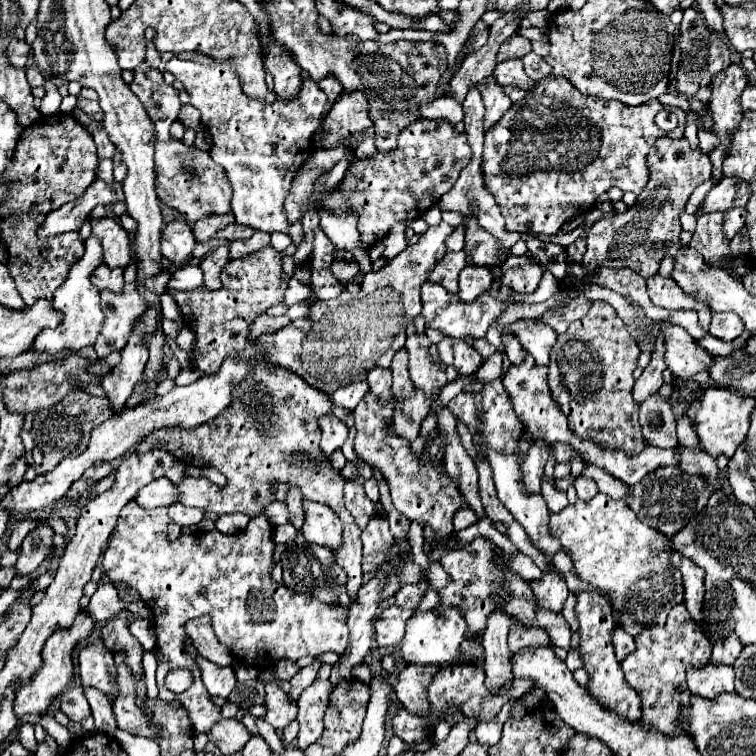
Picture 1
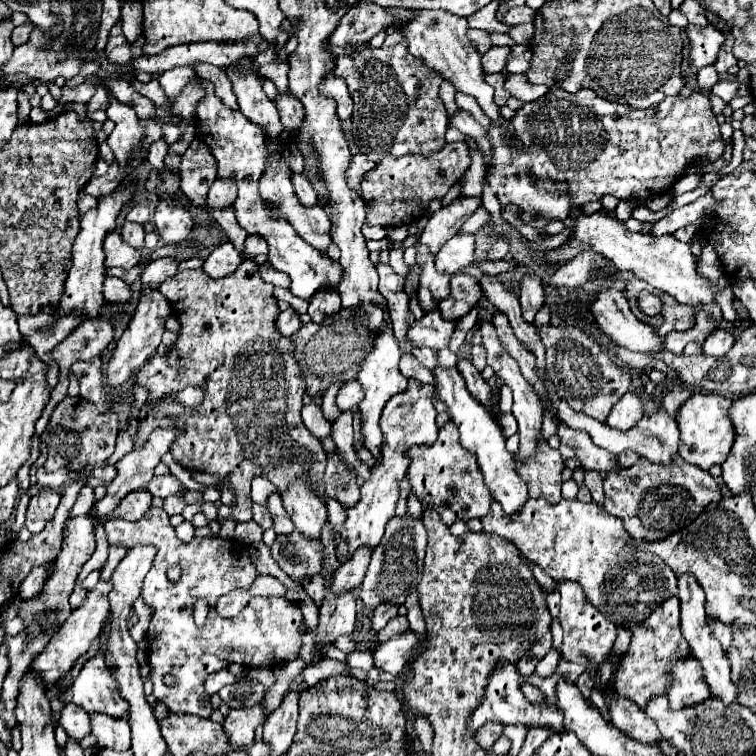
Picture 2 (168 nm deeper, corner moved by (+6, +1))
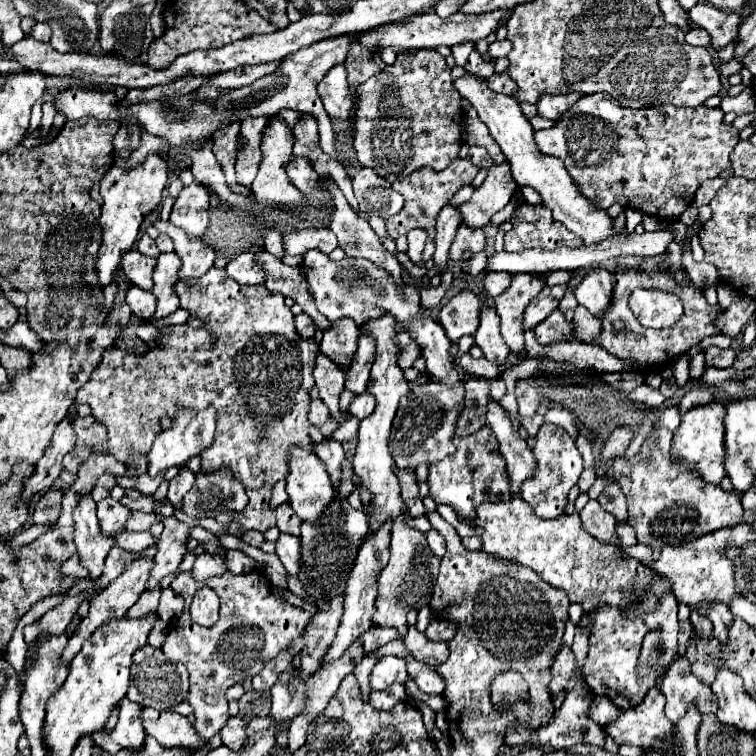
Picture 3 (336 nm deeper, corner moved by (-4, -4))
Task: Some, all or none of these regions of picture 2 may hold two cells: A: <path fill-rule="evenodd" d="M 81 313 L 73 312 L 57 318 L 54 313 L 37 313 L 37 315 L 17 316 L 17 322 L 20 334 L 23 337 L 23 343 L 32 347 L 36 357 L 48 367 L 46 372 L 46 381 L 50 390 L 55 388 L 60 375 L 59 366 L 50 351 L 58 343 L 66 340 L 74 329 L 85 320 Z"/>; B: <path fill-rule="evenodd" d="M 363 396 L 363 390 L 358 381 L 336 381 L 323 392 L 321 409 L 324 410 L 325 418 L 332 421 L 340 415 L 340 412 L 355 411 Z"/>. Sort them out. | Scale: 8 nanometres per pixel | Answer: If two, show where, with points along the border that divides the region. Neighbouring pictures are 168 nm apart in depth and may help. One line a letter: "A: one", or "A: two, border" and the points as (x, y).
A: one
B: two, border (343, 382), (337, 390), (335, 397), (337, 407), (341, 411)

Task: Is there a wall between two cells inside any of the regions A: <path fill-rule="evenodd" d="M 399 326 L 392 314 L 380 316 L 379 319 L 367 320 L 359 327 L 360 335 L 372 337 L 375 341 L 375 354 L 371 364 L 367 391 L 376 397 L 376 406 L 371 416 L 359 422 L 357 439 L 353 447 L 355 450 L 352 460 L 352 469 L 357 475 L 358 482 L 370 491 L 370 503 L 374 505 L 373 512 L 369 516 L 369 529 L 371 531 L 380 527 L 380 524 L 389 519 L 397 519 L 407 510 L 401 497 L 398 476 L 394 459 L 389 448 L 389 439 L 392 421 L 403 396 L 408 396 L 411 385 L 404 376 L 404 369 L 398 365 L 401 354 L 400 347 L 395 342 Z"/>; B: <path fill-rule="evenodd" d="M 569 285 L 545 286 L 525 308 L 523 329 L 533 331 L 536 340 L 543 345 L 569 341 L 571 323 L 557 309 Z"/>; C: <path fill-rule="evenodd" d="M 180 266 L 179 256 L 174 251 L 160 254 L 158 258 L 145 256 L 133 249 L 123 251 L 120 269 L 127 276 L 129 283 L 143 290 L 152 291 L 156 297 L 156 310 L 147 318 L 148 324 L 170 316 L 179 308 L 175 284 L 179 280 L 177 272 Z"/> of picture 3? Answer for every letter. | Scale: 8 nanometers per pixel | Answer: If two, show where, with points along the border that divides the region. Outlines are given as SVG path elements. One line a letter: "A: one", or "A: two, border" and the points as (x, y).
A: one
B: two, border (557, 309), (553, 310), (533, 330)
C: two, border (157, 258), (152, 270), (151, 290)

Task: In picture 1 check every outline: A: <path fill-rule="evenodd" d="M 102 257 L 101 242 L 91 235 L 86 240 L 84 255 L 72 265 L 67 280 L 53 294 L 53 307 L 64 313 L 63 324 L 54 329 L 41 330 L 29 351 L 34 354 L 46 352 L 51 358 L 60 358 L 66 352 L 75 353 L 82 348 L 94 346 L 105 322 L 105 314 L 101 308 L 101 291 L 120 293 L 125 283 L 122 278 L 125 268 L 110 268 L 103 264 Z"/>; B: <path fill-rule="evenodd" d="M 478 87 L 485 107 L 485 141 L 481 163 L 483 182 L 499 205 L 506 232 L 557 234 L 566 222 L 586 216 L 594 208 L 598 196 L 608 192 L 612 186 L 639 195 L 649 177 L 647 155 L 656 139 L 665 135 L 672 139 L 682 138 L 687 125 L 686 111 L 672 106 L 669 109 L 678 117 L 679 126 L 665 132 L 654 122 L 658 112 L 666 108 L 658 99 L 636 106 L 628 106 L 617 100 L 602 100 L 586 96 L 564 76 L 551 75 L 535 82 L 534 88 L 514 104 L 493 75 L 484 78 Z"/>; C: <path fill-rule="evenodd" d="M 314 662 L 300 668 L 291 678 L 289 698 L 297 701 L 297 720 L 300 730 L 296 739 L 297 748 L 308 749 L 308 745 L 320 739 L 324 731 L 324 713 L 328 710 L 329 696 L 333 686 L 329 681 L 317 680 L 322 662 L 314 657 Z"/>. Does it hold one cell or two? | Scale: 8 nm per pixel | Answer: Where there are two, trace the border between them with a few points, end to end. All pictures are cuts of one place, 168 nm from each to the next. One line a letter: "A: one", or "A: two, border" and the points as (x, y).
A: two, border (102, 263), (88, 276), (89, 281), (100, 291)
B: two, border (512, 103), (497, 121), (485, 131)
C: two, border (316, 678), (297, 697), (297, 701)

